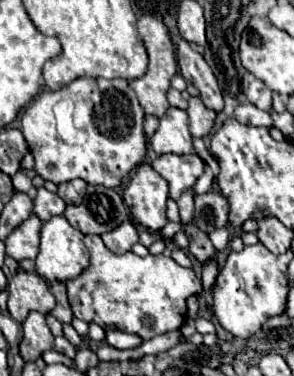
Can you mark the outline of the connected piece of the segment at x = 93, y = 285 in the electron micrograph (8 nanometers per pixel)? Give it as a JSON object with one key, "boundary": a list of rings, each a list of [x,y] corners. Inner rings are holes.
{"boundary":[[[86,236],[84,244],[90,250],[90,266],[66,282],[68,300],[76,318],[96,322],[104,330],[132,332],[144,340],[182,328],[186,320],[186,298],[202,290],[192,268],[184,268],[164,254],[148,254],[146,258],[134,252],[114,254],[104,246],[100,236]]]}

